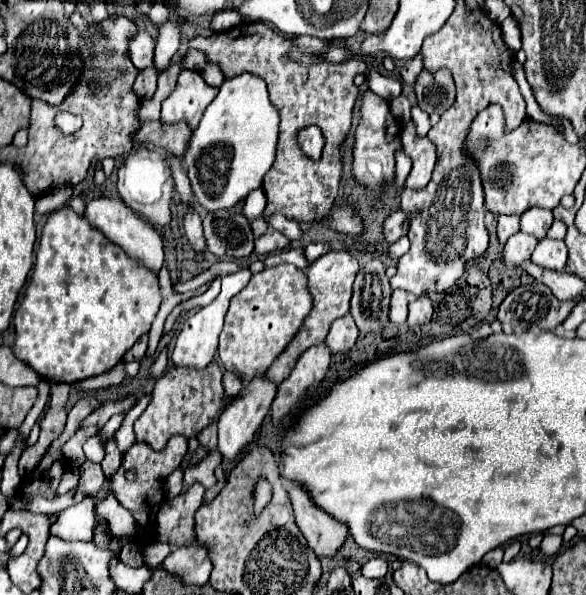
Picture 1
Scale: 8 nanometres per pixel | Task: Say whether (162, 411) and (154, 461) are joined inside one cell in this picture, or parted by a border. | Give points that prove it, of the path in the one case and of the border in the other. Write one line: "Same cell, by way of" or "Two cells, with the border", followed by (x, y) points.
Two cells, with the border (135, 443), (143, 443), (150, 446), (155, 452), (162, 452), (169, 443), (169, 440), (176, 437), (176, 435), (183, 435), (188, 439)

